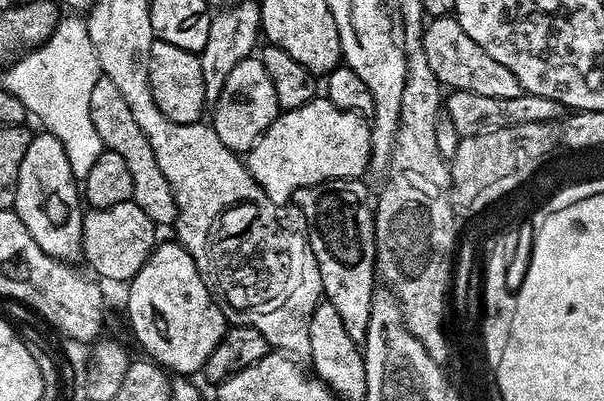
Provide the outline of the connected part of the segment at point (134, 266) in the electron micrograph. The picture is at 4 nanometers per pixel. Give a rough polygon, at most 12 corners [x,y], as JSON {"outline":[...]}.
{"outline":[[133,201],[83,217],[82,258],[126,284],[155,250]]}

